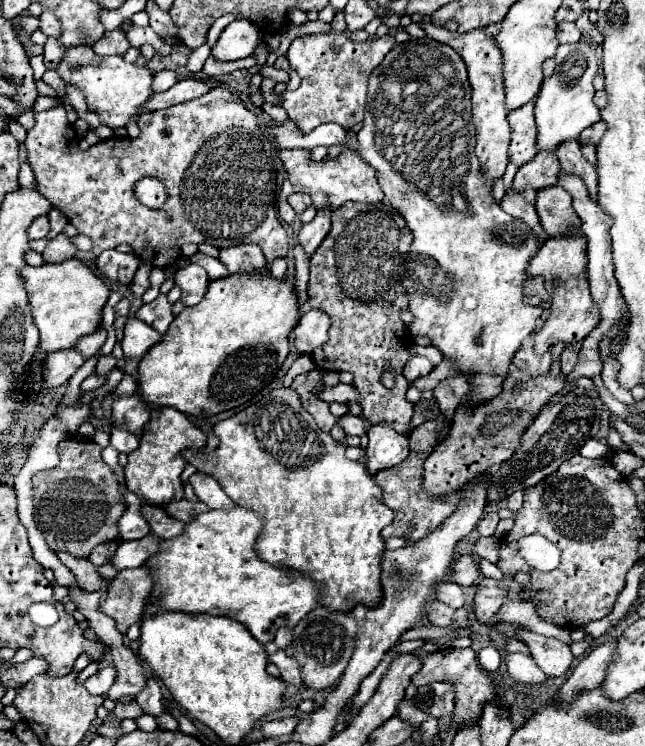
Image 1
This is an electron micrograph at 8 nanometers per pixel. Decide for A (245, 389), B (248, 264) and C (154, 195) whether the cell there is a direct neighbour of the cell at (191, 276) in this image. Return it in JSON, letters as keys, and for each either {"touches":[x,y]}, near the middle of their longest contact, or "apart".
{"A":{"touches":[201,298]},"B":"apart","C":"apart"}

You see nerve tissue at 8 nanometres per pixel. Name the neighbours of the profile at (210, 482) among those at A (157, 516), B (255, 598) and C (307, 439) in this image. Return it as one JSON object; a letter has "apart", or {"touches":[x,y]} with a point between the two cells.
{"A":"apart","B":{"touches":[222,508]},"C":{"touches":[219,484]}}

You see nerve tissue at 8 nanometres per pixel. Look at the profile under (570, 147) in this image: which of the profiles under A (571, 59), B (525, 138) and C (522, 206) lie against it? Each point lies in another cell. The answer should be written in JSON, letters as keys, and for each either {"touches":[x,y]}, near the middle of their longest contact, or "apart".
{"A":{"touches":[564,141]},"B":"apart","C":"apart"}

